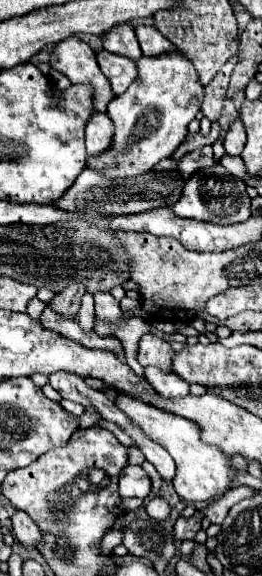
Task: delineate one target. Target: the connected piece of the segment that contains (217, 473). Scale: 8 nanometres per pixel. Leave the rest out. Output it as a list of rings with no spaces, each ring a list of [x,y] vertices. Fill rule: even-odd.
[[[118,394],[114,398],[114,404],[130,418],[130,422],[134,422],[134,426],[138,426],[140,430],[144,430],[144,434],[156,442],[158,446],[162,446],[176,462],[178,472],[176,478],[172,480],[176,492],[180,494],[180,498],[184,498],[186,502],[208,502],[224,492],[228,492],[232,488],[232,480],[238,474],[246,474],[246,462],[242,456],[234,456],[228,458],[226,454],[222,454],[216,446],[208,446],[200,440],[200,430],[194,422],[174,416],[170,412],[158,410],[154,406],[148,406],[140,400],[128,398],[124,394]],[[228,464],[234,464],[236,470],[228,468]]]

